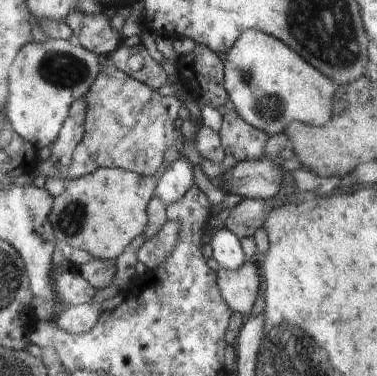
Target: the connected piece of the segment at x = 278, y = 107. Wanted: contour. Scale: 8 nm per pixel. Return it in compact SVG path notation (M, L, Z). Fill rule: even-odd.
M249 29L227 51L224 88L245 123L269 136L284 133L291 121L323 126L333 115L335 85L271 35Z

